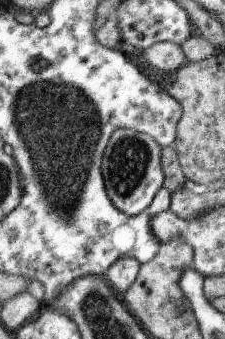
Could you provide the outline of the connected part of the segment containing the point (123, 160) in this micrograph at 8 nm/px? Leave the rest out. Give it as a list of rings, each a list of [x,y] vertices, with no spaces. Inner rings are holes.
[[[119,129],[114,137],[111,137],[111,143],[103,159],[103,171],[106,174],[111,199],[127,215],[135,217],[147,212],[147,209],[154,205],[158,193],[165,187],[162,150],[162,145],[159,145],[155,137],[137,129]]]

